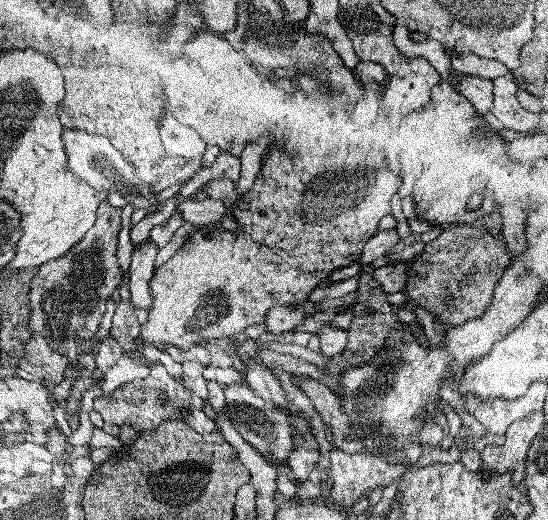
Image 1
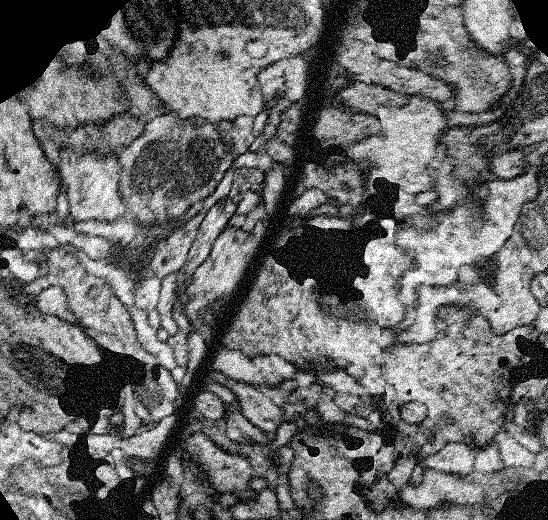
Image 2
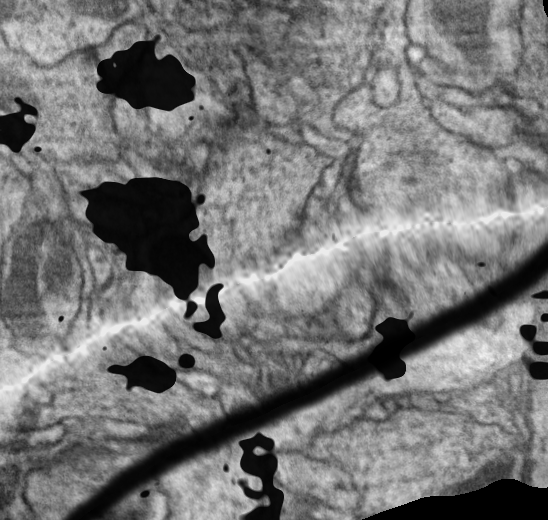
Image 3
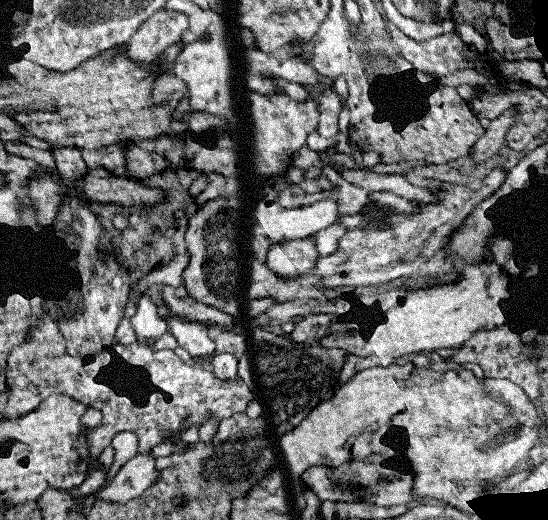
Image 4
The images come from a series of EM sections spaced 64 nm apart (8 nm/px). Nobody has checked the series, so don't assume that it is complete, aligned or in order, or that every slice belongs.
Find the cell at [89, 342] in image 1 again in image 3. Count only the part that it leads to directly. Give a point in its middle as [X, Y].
[44, 250]

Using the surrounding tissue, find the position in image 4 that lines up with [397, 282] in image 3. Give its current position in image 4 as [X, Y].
[372, 207]

